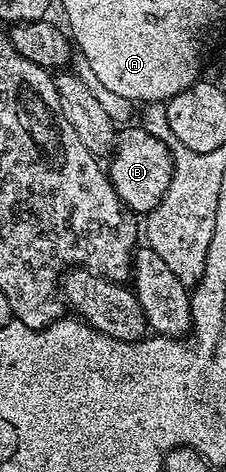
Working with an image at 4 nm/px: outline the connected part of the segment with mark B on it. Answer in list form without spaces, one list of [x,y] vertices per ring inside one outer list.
[[[141,125],[131,127],[118,136],[110,156],[109,178],[117,197],[135,212],[136,216],[146,217],[165,197],[169,189],[171,174],[174,171],[174,161],[171,151],[165,142],[158,140]]]

